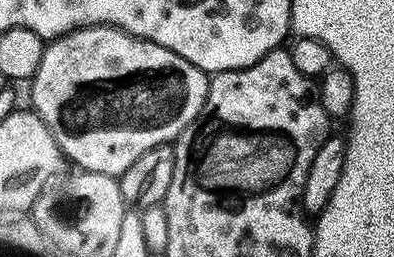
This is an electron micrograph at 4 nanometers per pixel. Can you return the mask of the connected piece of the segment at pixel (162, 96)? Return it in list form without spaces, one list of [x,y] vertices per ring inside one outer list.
[[[92,25],[65,33],[62,37],[54,37],[44,46],[42,61],[31,80],[31,86],[33,86],[33,105],[31,105],[31,109],[32,112],[39,115],[39,119],[43,119],[43,123],[51,131],[51,135],[62,154],[68,160],[70,157],[78,165],[76,166],[78,170],[107,175],[117,179],[120,178],[123,171],[127,171],[127,167],[131,167],[131,163],[135,163],[135,159],[139,159],[139,155],[143,155],[160,145],[176,142],[183,130],[199,115],[199,111],[207,99],[209,78],[210,74],[204,73],[199,67],[195,67],[195,63],[187,63],[187,59],[183,59],[183,55],[175,55],[175,51],[167,51],[167,47],[159,47],[159,43],[151,43],[147,39],[136,37],[127,31],[115,28],[114,25]]]

